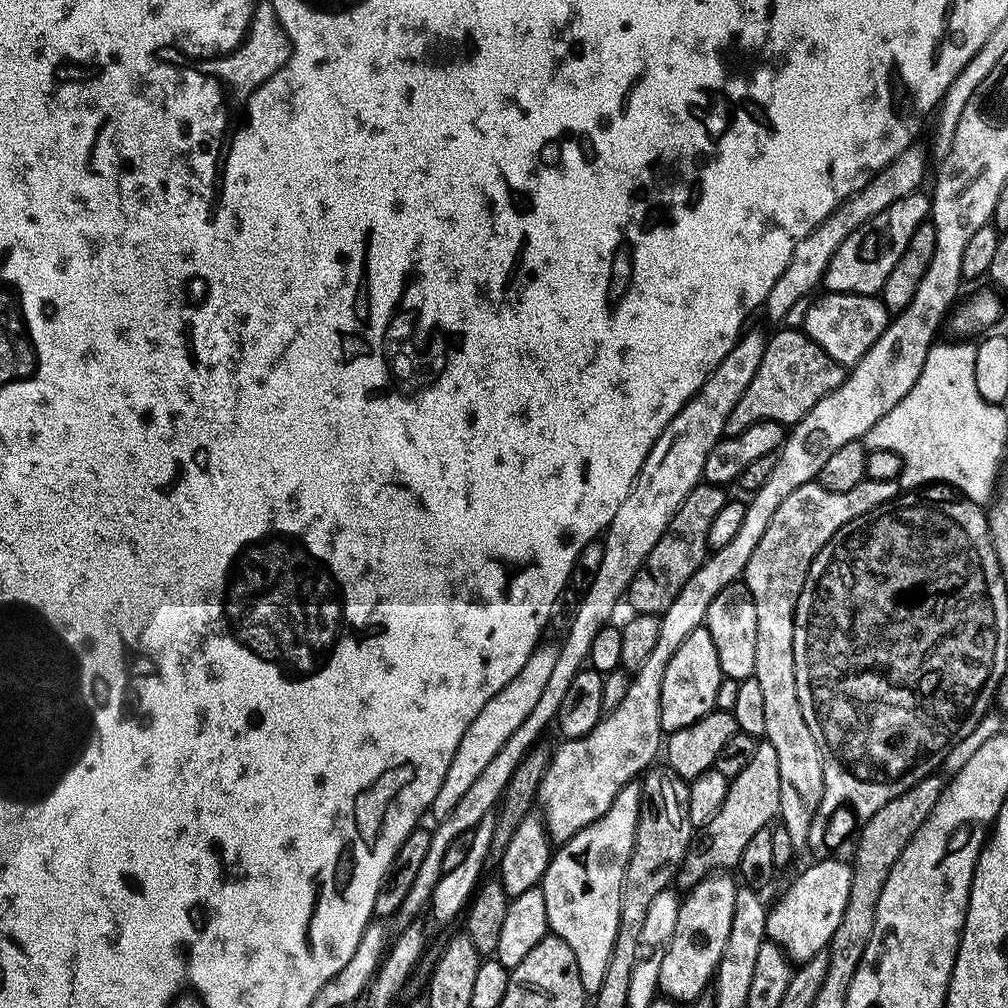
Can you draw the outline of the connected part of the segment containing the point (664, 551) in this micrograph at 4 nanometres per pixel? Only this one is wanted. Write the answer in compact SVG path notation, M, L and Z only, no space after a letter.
M697 484L694 490L678 506L674 518L670 518L670 526L654 542L654 550L644 560L644 566L634 574L626 593L626 604L633 609L633 613L642 616L663 616L666 610L678 598L678 590L686 586L686 582L704 565L706 559L706 545L710 522L722 510L726 499L723 487L714 484Z

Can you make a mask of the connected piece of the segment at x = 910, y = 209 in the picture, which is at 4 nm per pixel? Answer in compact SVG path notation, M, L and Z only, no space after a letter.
M917 190L899 197L887 210L874 214L874 218L858 226L858 230L854 230L854 234L850 234L846 242L838 246L838 250L834 250L834 258L830 258L824 271L823 287L830 292L880 296L886 286L886 278L890 278L890 270L894 270L906 246L910 246L914 230L918 230L918 226L929 219L932 202L922 193Z

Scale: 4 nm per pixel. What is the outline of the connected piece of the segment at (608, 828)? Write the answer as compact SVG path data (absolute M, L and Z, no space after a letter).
M633 782L622 786L610 810L606 810L602 818L574 834L565 844L559 845L553 851L546 874L539 885L546 898L546 918L551 935L562 938L562 942L566 942L570 950L574 950L574 958L578 962L578 978L582 978L582 986L588 994L596 993L602 986L602 981L606 978L606 965L610 963L610 954L614 950L614 938L618 934L622 878L634 846L639 813L639 783Z

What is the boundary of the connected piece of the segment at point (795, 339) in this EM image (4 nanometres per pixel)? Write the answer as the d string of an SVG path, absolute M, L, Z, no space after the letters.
M784 328L781 332L768 336L768 345L762 354L762 362L758 362L758 374L750 378L750 386L746 386L746 394L738 398L738 406L730 410L730 418L726 418L724 436L742 434L754 422L769 420L785 426L797 424L826 394L838 390L846 375L845 365L834 362L822 346L815 344L802 330L796 332L792 328Z

